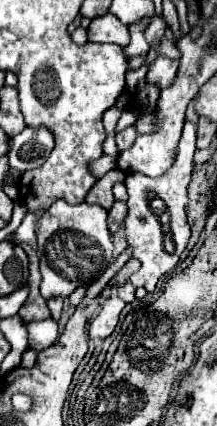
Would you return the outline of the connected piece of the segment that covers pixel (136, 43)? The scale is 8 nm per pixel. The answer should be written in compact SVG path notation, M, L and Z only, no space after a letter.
M145 17L129 26L131 41L130 44L124 48L124 53L128 60L136 56L147 55L150 46L144 37L144 31L148 24L149 19Z

